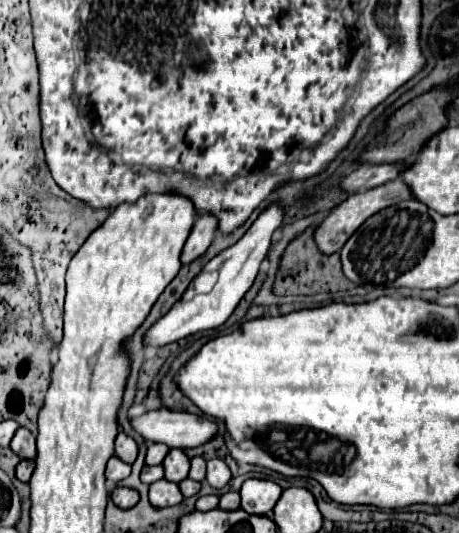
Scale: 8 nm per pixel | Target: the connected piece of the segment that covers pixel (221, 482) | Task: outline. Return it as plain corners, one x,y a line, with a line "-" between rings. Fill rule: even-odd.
209,459
207,461
207,479
205,481
211,487
221,489
229,483
229,479
231,479
231,471
229,471
225,461
221,461
221,459

